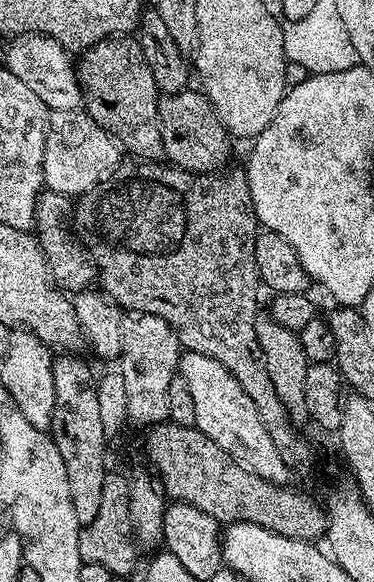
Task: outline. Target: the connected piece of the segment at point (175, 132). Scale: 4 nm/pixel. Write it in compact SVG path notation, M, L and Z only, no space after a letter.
M185 90L160 101L160 129L164 156L169 165L187 172L216 172L223 169L230 152L230 137L214 106L203 91Z

